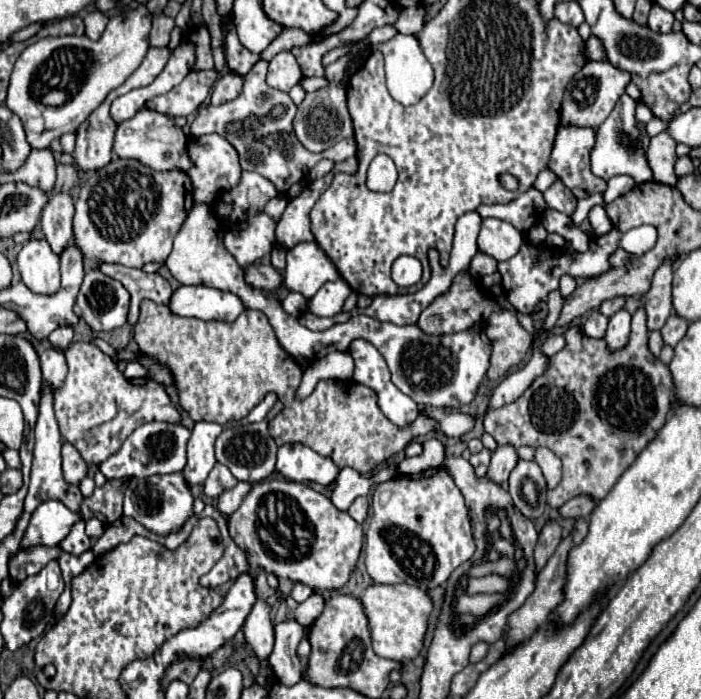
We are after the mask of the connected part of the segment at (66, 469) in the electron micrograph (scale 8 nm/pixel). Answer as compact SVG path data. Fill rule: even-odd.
M63 443L63 477L71 485L79 485L79 481L87 475L87 463L83 461L81 453L71 445Z

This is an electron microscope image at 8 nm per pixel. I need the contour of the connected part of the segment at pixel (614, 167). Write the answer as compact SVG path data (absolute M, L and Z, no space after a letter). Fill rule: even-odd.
M623 95L619 99L617 107L611 111L611 115L597 129L597 143L595 143L593 155L591 155L591 171L605 181L615 175L629 175L635 179L637 185L645 183L645 181L653 181L653 171L647 163L647 151L643 149L643 143L641 143L643 133L635 119L635 107L637 107L637 103L629 95ZM621 135L629 137L629 145L625 145L621 141Z

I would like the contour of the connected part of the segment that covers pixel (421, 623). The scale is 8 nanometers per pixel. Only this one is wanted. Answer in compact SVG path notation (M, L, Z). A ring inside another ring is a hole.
M375 583L365 591L361 601L369 615L373 649L377 651L377 655L393 661L411 661L421 653L423 639L429 627L429 617L433 611L433 601L427 591L407 583L397 583L397 585Z

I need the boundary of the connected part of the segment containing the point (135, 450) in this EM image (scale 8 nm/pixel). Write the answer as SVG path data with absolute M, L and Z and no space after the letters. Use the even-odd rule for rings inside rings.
M145 423L127 437L123 447L111 455L107 461L99 465L99 471L107 479L121 479L121 477L151 477L151 475L165 475L165 473L179 473L187 463L187 439L189 431L183 425L173 423Z

